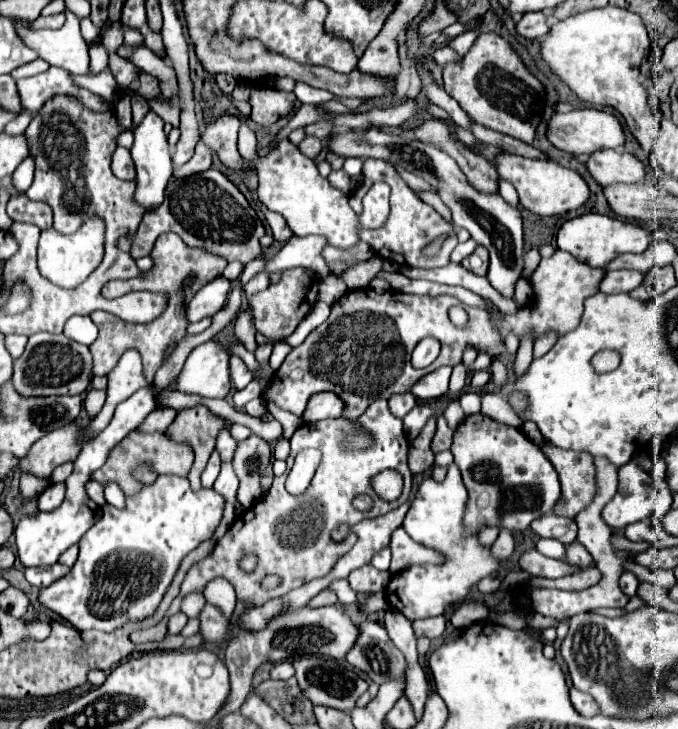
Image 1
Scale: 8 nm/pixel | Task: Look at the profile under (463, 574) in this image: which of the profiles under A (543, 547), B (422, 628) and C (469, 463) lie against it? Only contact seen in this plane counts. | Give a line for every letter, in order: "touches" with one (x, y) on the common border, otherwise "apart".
A: apart
B: touches (429, 617)
C: touches (467, 500)

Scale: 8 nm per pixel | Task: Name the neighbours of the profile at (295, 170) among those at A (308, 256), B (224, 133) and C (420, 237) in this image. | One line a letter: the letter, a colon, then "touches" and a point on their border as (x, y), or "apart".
A: touches (312, 234)
B: touches (236, 143)
C: touches (362, 206)

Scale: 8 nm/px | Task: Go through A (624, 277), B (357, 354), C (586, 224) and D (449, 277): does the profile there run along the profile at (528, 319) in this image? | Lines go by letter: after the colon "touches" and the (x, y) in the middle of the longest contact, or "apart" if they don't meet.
A: touches (601, 280)
B: touches (495, 326)
C: touches (579, 260)
D: touches (511, 314)

